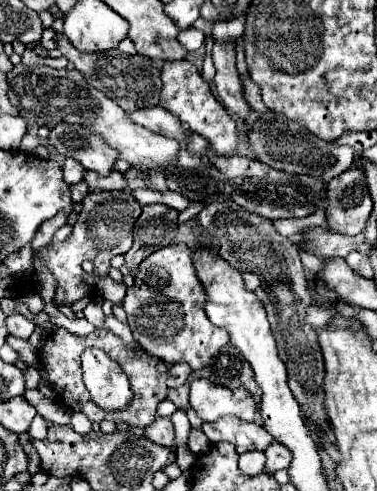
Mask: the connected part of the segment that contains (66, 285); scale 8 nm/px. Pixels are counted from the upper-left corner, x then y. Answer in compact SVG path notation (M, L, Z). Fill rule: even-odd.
M90 191L82 199L82 211L78 213L78 221L74 223L74 229L70 237L64 243L48 245L40 251L40 259L50 269L54 279L58 281L56 297L54 301L72 305L74 301L88 297L94 293L94 277L108 275L110 259L114 255L124 255L132 245L132 229L136 219L140 217L140 203L132 197L132 193L126 191ZM90 259L96 267L96 275L90 275L82 269L82 261Z

